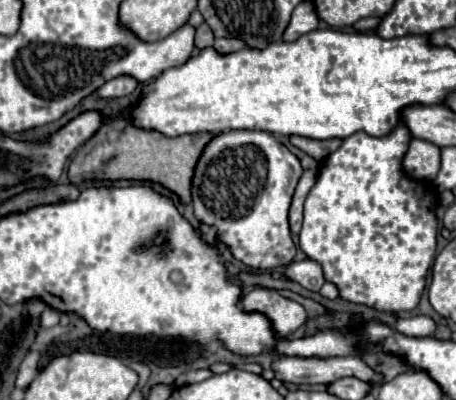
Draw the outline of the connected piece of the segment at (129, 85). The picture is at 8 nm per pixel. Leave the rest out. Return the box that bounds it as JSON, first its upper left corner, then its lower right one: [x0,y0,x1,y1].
[99,75,139,97]

